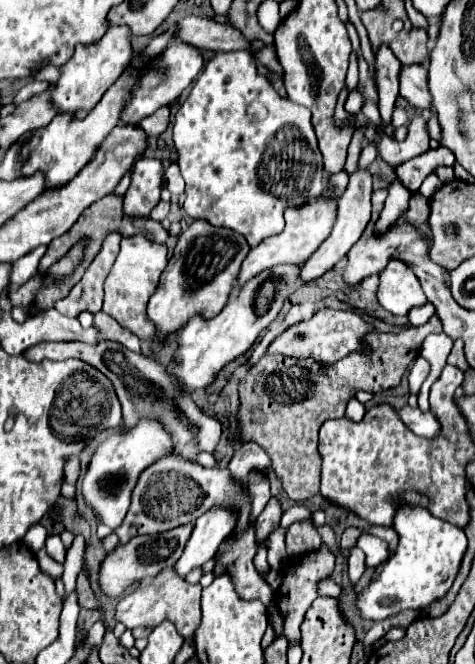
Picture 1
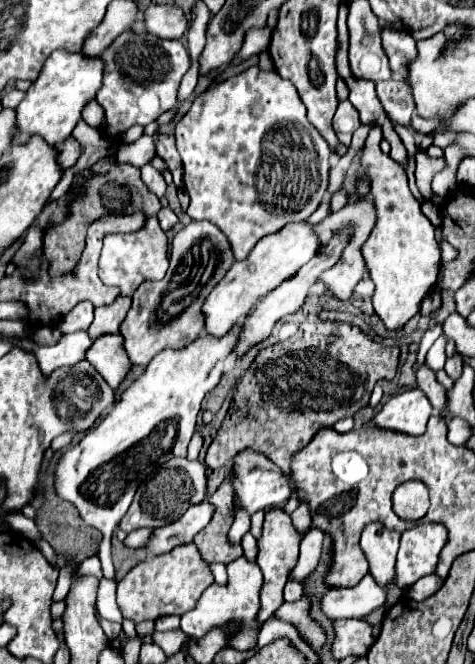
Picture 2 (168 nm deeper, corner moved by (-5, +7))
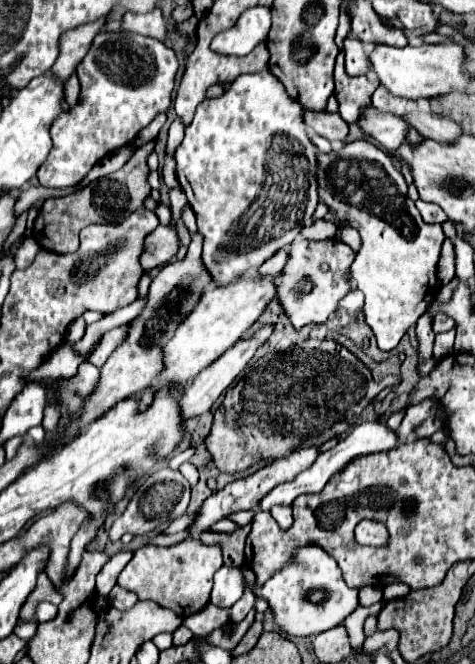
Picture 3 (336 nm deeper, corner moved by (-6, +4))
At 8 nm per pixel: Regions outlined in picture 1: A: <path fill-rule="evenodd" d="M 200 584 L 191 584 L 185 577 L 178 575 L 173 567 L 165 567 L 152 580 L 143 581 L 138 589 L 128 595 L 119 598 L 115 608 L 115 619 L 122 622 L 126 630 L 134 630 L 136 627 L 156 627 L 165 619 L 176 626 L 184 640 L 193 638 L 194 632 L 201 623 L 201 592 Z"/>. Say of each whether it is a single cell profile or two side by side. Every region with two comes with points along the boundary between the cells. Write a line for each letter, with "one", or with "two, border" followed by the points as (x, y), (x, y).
A: one

